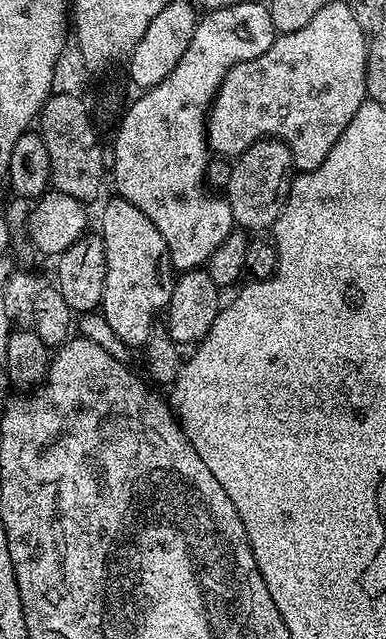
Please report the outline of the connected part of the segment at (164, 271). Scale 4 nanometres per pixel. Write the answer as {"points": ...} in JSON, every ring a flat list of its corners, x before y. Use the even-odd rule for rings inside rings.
{"points":[[120,197,113,200,101,211,101,228,99,234,103,241,103,249,107,249,107,281,103,285,100,314,105,314,105,323,113,330,117,339,122,339,129,347,144,348,149,342,149,336,155,330,153,322,157,314,164,312,169,306,169,298,173,292,175,272,173,263,169,260,167,241,163,241,163,233,155,229,151,217,143,213,143,209,135,209,131,201]]}

